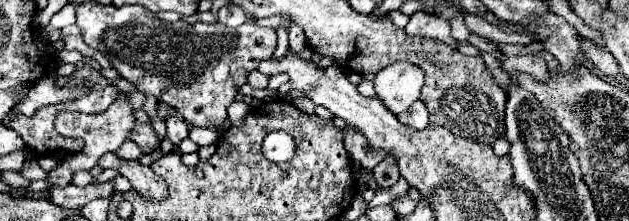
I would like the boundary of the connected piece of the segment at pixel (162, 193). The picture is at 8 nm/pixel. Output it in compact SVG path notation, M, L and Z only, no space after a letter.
M115 154L101 156L97 164L101 168L115 168L115 170L119 170L125 178L131 180L133 190L139 192L141 196L145 196L147 200L165 200L165 196L169 196L165 180L161 180L149 166L141 166L137 162L121 160Z

